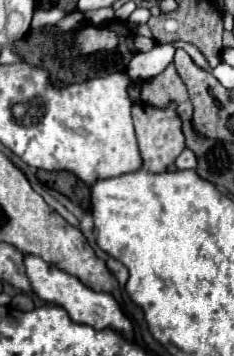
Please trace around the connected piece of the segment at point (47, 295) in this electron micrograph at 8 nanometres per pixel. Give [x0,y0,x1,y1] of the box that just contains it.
[23,255,133,337]

